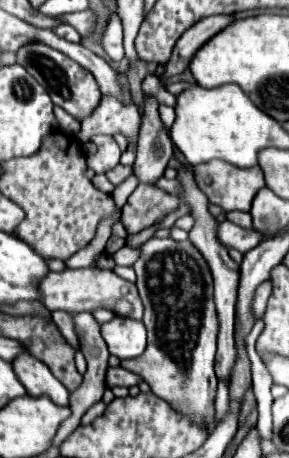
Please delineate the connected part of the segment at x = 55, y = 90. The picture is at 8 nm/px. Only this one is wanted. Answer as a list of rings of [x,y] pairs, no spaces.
[[[30,42],[30,44],[24,44],[16,52],[16,58],[18,58],[18,64],[24,66],[28,70],[28,74],[38,80],[40,86],[44,86],[44,90],[48,92],[52,102],[56,106],[62,106],[76,120],[82,120],[84,116],[88,116],[98,106],[102,94],[98,90],[96,80],[92,78],[92,74],[86,68],[82,68],[80,64],[70,60],[62,52],[50,48],[50,46],[42,44],[42,42]]]

